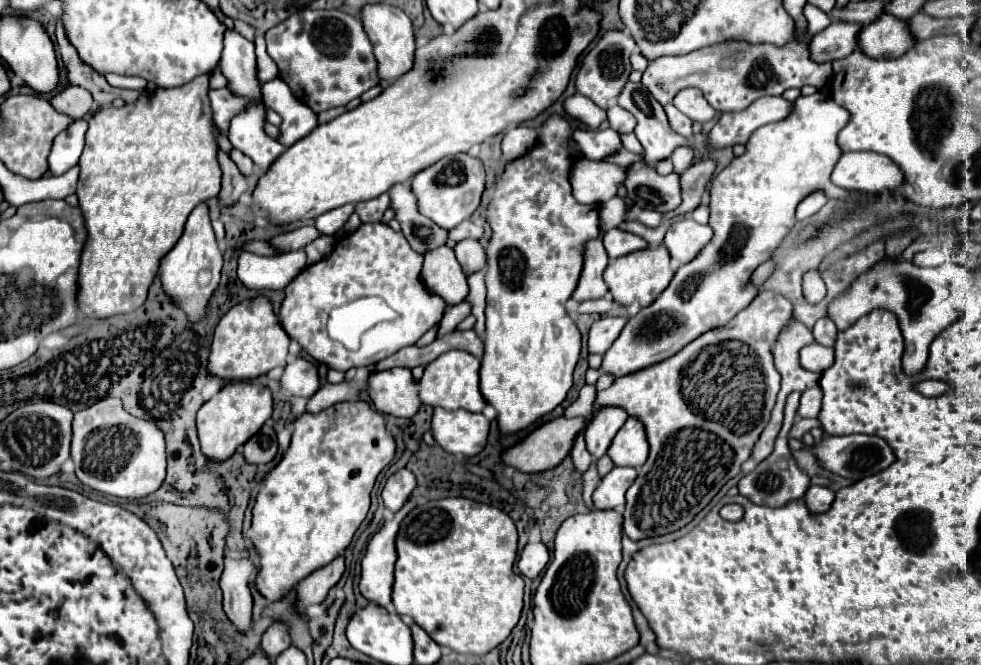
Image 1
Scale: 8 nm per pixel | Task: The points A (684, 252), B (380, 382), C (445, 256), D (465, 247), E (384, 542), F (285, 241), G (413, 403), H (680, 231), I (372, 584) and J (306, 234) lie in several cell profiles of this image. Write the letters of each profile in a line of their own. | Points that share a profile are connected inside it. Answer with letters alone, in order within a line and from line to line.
A H
B G
C
D
E I
F J

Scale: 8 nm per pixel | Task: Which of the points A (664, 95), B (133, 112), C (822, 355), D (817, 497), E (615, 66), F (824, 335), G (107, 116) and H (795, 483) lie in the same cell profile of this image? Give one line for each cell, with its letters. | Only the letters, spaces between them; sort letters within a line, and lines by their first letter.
A
B G
C
D
E
F
H

